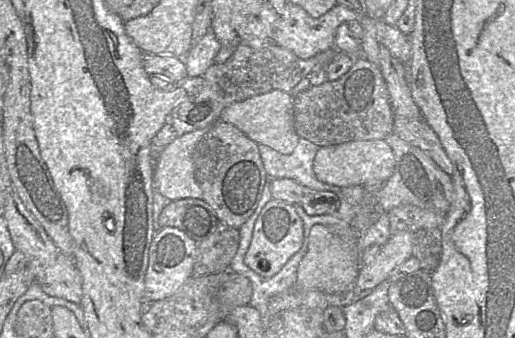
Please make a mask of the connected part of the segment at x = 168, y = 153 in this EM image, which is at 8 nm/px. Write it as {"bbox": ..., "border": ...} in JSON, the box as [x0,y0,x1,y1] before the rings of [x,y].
{"bbox":[152,128,208,202],"border":[[[208,128],[196,129],[173,139],[155,160],[152,186],[170,202],[185,198],[201,198],[195,181],[193,155]]]}

